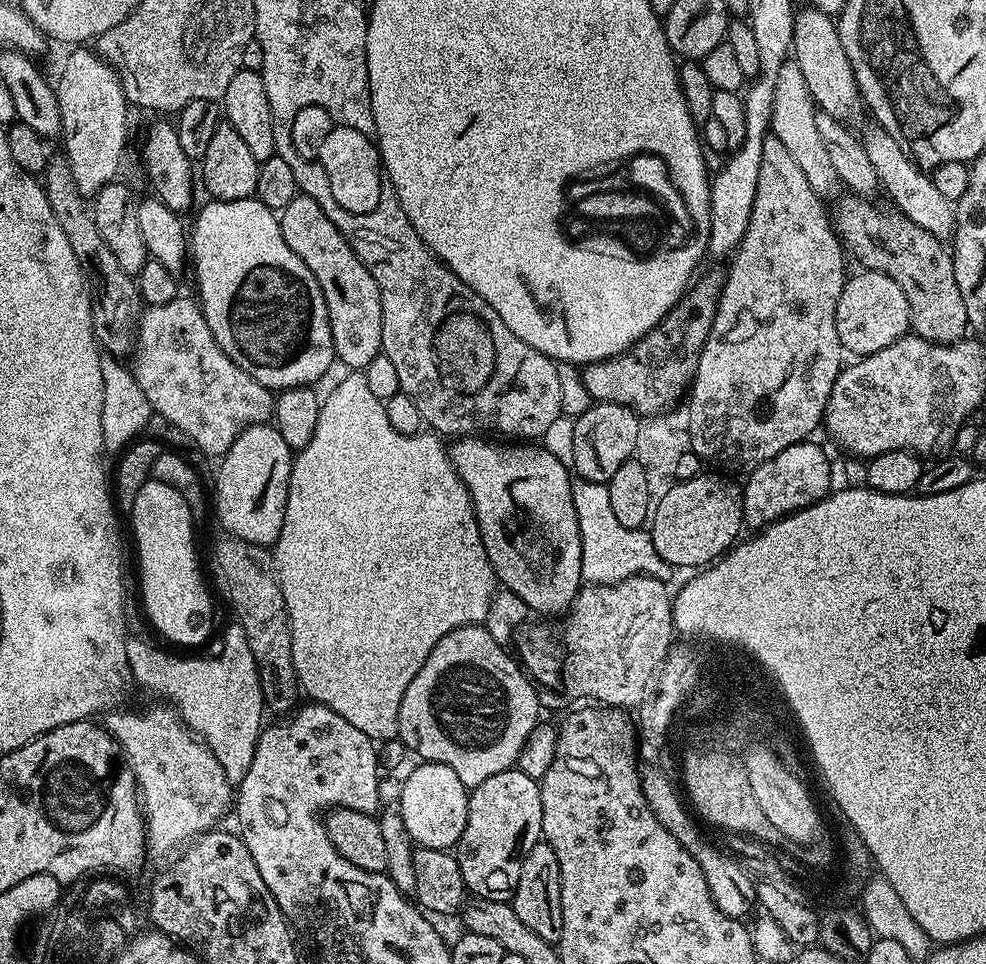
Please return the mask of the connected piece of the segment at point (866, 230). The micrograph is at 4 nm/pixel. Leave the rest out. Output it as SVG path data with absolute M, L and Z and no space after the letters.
M855 194L845 195L841 198L836 213L832 212L830 216L840 243L844 245L845 253L853 252L861 269L886 274L890 278L894 278L894 282L898 282L898 286L902 286L902 294L906 294L906 302L910 302L912 311L910 328L915 335L935 344L956 343L969 331L969 326L965 303L962 302L958 285L954 280L952 253L946 247L945 241L930 234L929 230L924 230L922 226L916 225L910 218L897 214L891 207L888 207L889 209L879 208L878 205L871 204L873 202L871 199Z

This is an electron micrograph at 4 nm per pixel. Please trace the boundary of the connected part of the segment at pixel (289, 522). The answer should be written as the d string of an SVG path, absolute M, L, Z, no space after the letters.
M352 370L347 375L345 380L337 382L336 389L328 397L323 397L318 426L314 426L314 438L295 453L290 470L286 518L282 522L282 534L274 545L274 563L292 631L292 661L303 695L305 692L309 701L334 710L334 714L342 714L350 726L358 726L358 730L374 742L383 742L397 738L398 706L402 702L402 694L406 694L406 686L410 686L414 674L422 670L422 662L426 662L430 650L434 650L450 630L467 624L483 625L488 603L498 591L498 581L482 546L468 487L456 473L445 441L428 430L415 432L412 436L398 431L386 414L384 401L374 398L370 386L366 386L363 371Z

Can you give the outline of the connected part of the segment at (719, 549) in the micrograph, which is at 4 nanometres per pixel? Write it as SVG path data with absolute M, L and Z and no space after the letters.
M709 473L673 483L655 503L650 535L658 554L673 568L695 569L713 563L735 545L744 528L743 487L725 475Z

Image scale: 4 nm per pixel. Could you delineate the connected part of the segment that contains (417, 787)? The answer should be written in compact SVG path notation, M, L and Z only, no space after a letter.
M427 762L417 765L400 788L398 811L408 836L421 848L455 849L462 838L462 830L466 830L469 789L458 782L458 774L454 774L450 766Z

